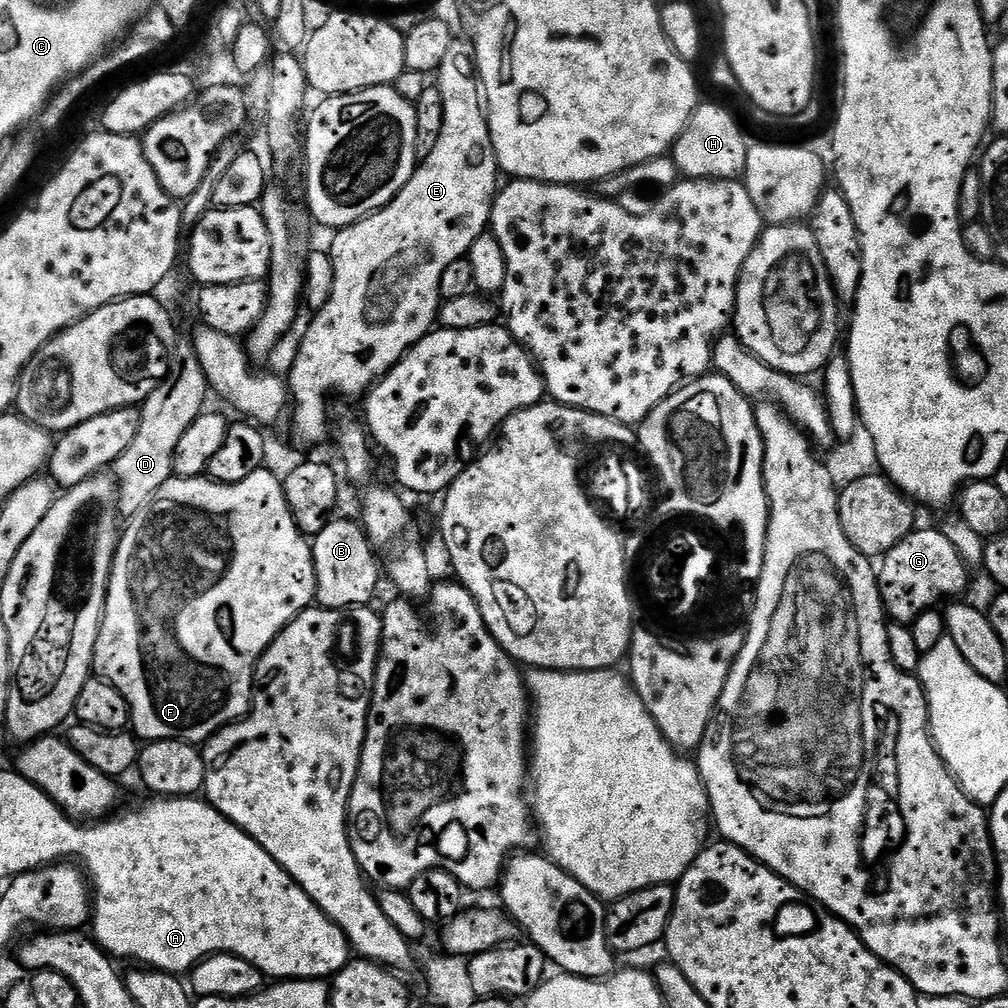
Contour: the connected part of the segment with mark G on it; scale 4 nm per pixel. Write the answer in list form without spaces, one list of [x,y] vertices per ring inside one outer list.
[[[917,527],[894,550],[885,554],[882,572],[878,576],[880,597],[885,613],[897,624],[911,625],[913,620],[929,611],[943,596],[956,598],[968,584],[968,568],[956,549],[956,544],[936,528]]]

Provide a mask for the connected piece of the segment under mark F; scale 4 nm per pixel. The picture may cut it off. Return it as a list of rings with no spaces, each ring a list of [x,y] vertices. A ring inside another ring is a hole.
[[[267,467],[259,468],[254,474],[250,474],[250,478],[242,478],[242,482],[233,484],[220,484],[211,478],[167,480],[158,490],[158,494],[154,494],[149,504],[131,517],[123,529],[120,545],[116,547],[104,617],[100,623],[98,642],[94,646],[92,667],[99,679],[113,684],[118,694],[126,698],[132,715],[131,731],[141,741],[185,740],[188,744],[200,746],[221,728],[247,717],[252,707],[256,663],[262,658],[270,642],[278,638],[281,630],[296,615],[313,607],[316,598],[316,575],[312,561],[312,545],[298,530],[294,514],[290,514],[283,479],[268,471]]]

